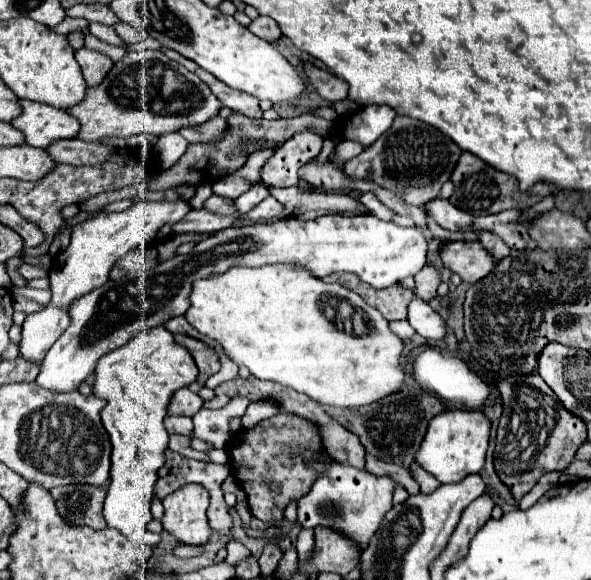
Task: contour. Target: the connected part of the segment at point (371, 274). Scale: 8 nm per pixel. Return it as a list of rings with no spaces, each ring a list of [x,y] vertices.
[[[330,213],[308,221],[300,217],[286,217],[270,225],[254,223],[222,229],[200,241],[188,255],[176,255],[162,261],[142,275],[130,273],[120,281],[108,281],[96,291],[76,299],[70,311],[72,323],[40,363],[36,383],[42,389],[56,393],[76,391],[80,383],[94,373],[102,355],[126,345],[146,327],[162,325],[176,315],[184,315],[188,309],[188,291],[192,281],[212,273],[224,273],[232,265],[260,267],[266,263],[302,263],[318,277],[350,271],[370,287],[386,289],[410,275],[414,277],[424,267],[426,253],[428,245],[420,229],[398,227],[374,215],[348,217],[342,213]]]

